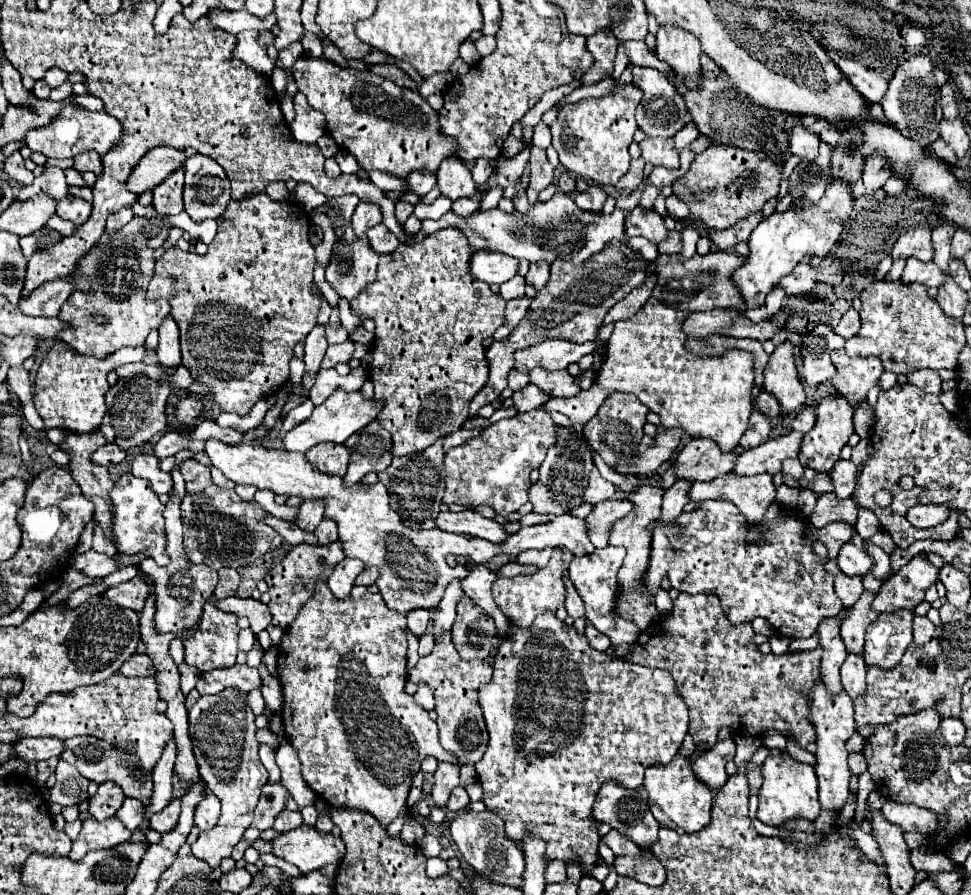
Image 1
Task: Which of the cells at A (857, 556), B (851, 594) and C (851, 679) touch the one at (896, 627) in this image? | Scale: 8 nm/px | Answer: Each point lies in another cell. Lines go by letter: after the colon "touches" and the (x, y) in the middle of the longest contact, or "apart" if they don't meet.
A: apart
B: apart
C: touches (865, 661)

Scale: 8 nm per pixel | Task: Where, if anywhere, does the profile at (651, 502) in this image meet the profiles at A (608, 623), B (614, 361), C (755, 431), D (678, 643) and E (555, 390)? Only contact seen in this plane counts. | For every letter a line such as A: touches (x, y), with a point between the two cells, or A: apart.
A: touches (618, 589)
B: apart
C: apart
D: touches (651, 624)
E: apart

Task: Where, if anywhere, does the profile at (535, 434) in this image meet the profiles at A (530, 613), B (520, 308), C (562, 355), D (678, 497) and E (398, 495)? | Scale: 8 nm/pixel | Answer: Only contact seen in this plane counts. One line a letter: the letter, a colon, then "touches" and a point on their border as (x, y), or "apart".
A: apart
B: apart
C: apart
D: apart
E: touches (444, 479)

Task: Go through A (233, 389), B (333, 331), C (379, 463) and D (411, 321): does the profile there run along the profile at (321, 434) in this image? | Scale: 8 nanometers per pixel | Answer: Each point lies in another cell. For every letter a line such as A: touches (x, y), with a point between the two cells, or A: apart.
A: apart
B: apart
C: touches (358, 431)
D: touches (379, 407)

